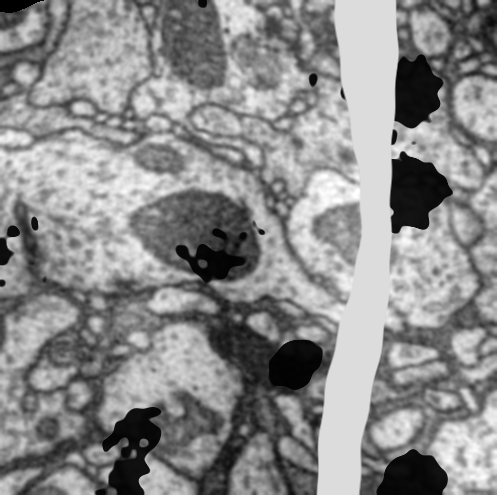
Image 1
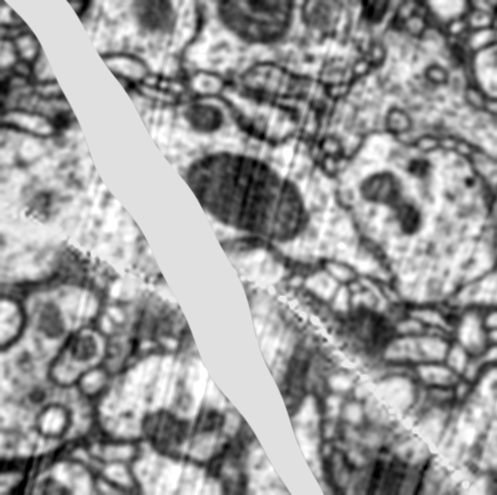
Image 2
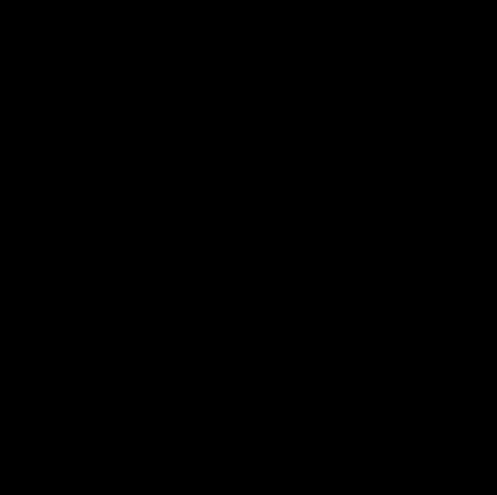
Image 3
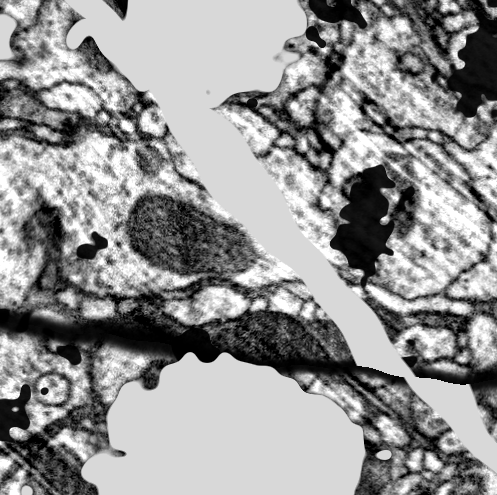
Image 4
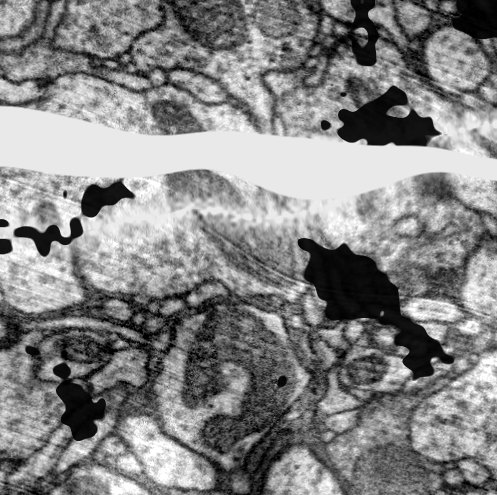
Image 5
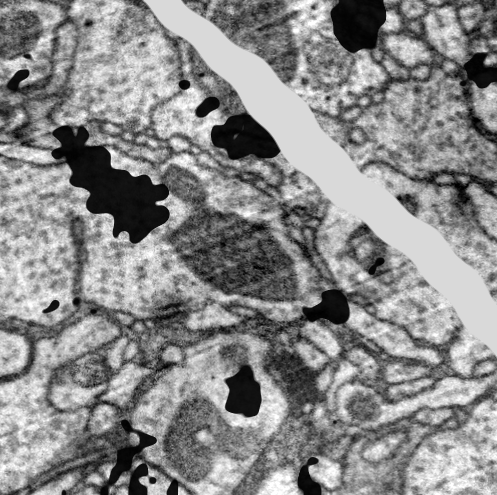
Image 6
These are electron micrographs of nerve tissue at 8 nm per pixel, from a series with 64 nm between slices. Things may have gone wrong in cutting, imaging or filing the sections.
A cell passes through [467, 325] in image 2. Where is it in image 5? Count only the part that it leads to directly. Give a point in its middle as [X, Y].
[485, 293]

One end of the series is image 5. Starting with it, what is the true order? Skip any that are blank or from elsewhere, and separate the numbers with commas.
5, 6, 1, 2, 4

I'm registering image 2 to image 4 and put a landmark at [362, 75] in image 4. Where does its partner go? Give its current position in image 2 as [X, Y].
[386, 83]

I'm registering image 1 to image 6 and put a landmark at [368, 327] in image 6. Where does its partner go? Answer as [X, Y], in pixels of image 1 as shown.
[330, 309]

